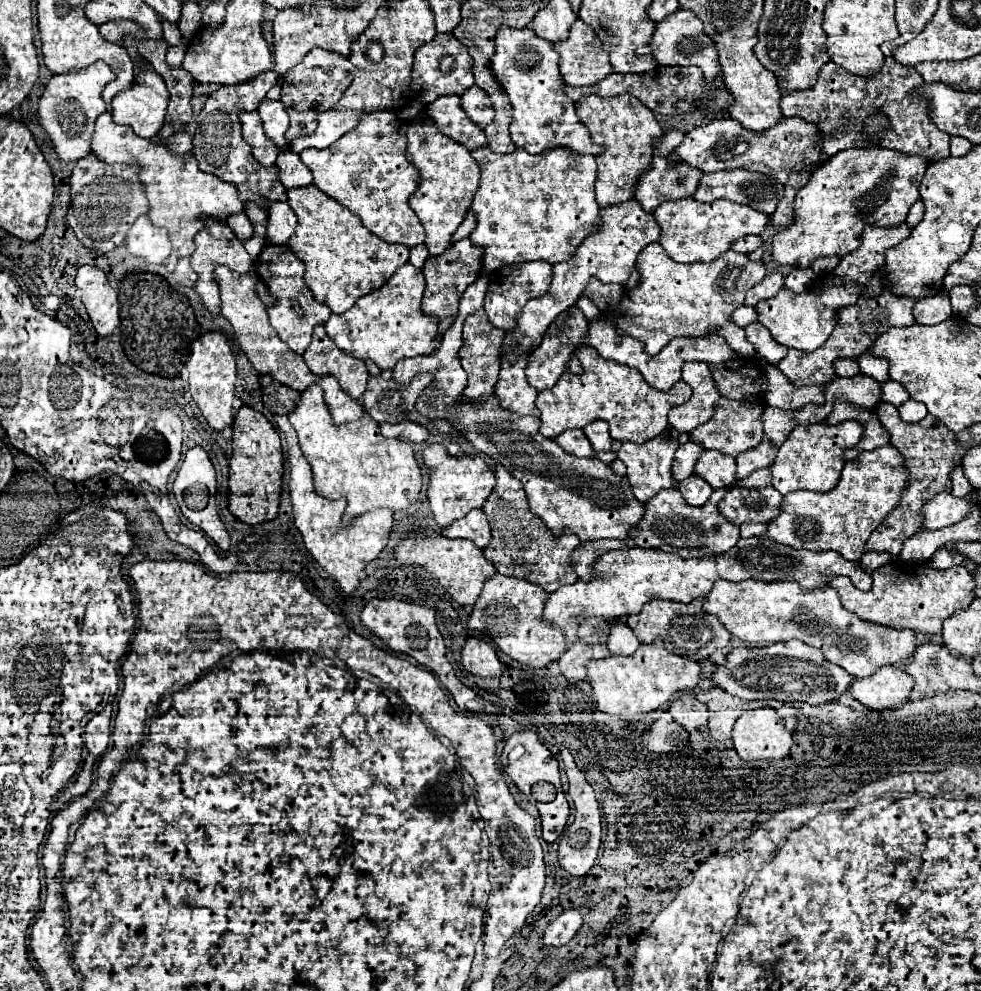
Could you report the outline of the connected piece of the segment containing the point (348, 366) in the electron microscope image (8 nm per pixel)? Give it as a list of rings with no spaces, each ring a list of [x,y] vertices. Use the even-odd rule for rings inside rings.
[[[318,325],[312,333],[312,343],[302,355],[310,371],[316,375],[334,375],[340,381],[340,387],[352,397],[360,398],[366,391],[368,369],[362,359],[346,355],[336,343],[326,335],[324,325]]]

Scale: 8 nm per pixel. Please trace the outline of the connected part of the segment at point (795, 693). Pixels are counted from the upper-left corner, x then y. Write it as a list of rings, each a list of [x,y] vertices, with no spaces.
[[[784,641],[760,649],[738,647],[726,657],[726,665],[720,665],[712,675],[714,685],[746,701],[804,701],[814,707],[840,699],[850,689],[852,681],[854,677],[850,673],[826,661],[820,649],[814,649],[802,641]]]

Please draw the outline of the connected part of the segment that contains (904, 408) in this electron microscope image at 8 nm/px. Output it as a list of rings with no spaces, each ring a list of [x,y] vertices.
[[[911,398],[898,407],[898,412],[901,419],[907,423],[916,423],[928,414],[926,406],[923,403]]]

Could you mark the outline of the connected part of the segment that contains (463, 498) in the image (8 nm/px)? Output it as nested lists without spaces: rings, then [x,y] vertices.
[[[434,443],[424,449],[424,463],[426,467],[432,469],[428,501],[430,501],[434,519],[440,527],[448,527],[452,521],[462,519],[470,509],[480,509],[496,485],[494,471],[486,465],[486,461],[480,455],[452,457],[446,453],[444,445]]]

